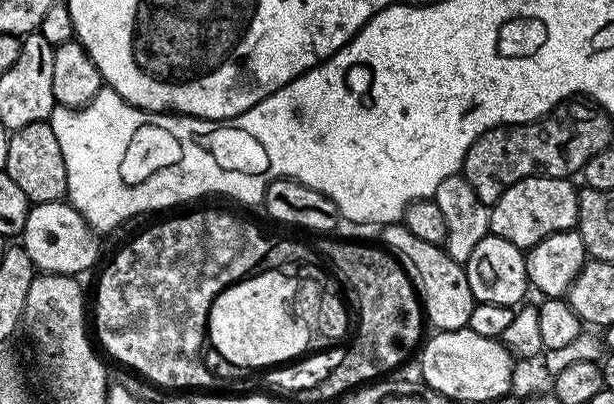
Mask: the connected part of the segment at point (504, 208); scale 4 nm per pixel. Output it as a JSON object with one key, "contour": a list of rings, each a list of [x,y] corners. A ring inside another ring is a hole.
{"contour":[[[529,177],[504,191],[500,199],[490,206],[490,233],[500,239],[508,239],[517,249],[529,251],[540,239],[556,235],[565,229],[573,229],[578,224],[578,189],[573,180],[565,177]]]}

